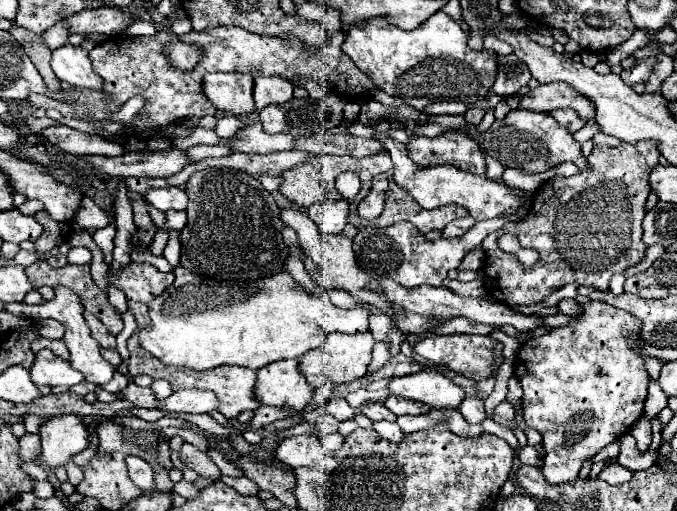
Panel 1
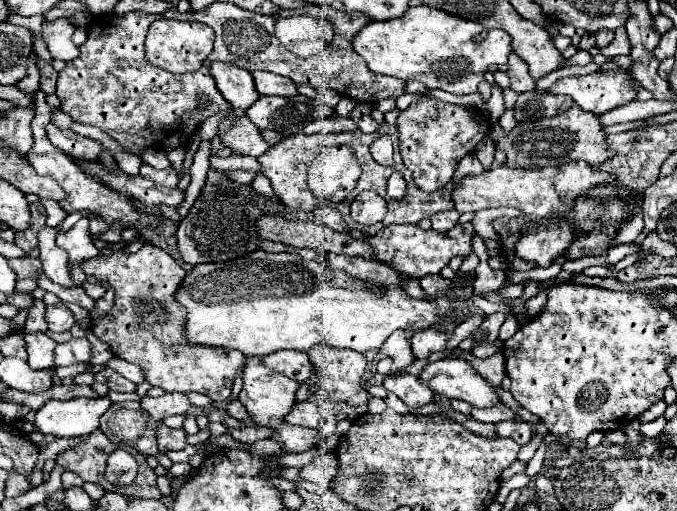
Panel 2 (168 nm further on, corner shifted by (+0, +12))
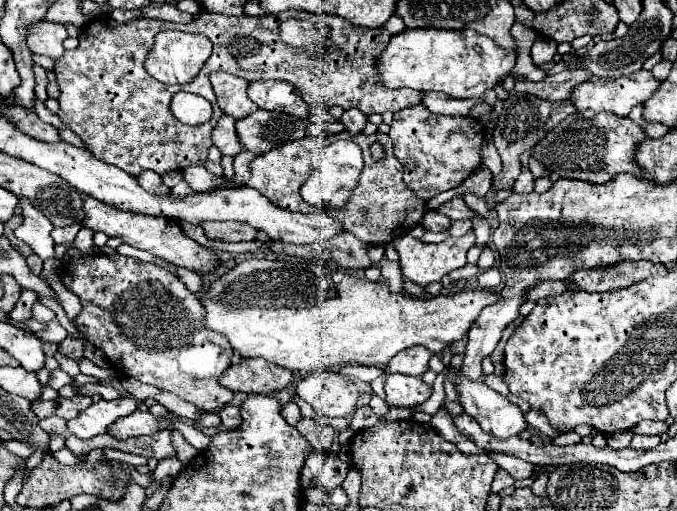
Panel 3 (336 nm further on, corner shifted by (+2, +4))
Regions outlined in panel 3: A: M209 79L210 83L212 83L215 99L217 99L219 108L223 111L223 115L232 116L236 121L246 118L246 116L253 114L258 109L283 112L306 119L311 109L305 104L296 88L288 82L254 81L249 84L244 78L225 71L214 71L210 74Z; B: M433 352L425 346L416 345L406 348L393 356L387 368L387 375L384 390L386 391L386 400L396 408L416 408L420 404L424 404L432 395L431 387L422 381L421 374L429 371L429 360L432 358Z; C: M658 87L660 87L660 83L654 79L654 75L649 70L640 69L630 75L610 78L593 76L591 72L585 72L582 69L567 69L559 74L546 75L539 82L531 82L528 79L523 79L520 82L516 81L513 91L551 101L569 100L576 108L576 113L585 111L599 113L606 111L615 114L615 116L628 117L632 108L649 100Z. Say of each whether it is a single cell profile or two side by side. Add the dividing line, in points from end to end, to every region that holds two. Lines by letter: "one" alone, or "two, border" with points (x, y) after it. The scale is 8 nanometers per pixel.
A: two, border (249, 84), (246, 88), (247, 96), (259, 108)
B: two, border (387, 372), (404, 373), (420, 376)
C: two, border (591, 77), (582, 83), (578, 83), (570, 91), (568, 99)

